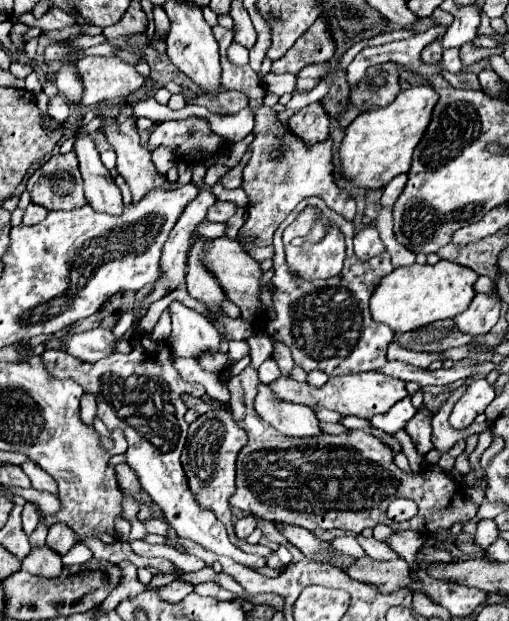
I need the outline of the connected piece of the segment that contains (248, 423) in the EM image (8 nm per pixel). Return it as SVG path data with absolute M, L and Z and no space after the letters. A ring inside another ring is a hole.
M246 366L238 376L228 380L228 388L232 394L230 398L232 418L248 436L248 444L238 452L236 458L236 492L230 496L230 506L246 510L264 520L294 524L306 530L342 528L342 530L352 530L356 534L360 534L364 528L374 528L376 524L386 524L392 530L408 528L414 532L422 532L424 526L428 532L434 532L438 528L450 528L454 522L468 522L478 512L478 506L468 502L462 496L462 492L454 488L454 480L450 480L448 474L438 464L424 468L420 474L406 474L394 464L392 450L364 430L352 430L352 432L348 430L338 436L320 434L312 438L282 436L268 422L256 416L256 410L252 408L256 386L258 386L258 372L250 366ZM396 498L414 500L418 504L418 514L412 520L400 524L388 520L386 508Z

